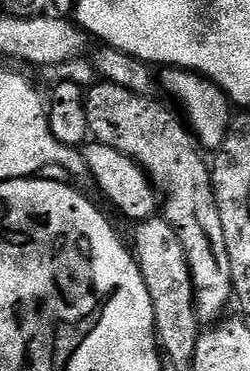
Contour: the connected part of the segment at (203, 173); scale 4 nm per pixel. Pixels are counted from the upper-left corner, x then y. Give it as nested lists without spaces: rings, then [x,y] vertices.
[[[99,81],[97,85],[86,90],[86,115],[93,141],[108,144],[108,148],[116,148],[116,152],[131,158],[153,182],[155,191],[164,203],[164,210],[166,206],[164,217],[184,244],[194,285],[198,321],[202,324],[217,323],[227,313],[226,305],[229,302],[231,305],[234,285],[232,264],[228,260],[228,244],[224,240],[224,224],[220,224],[220,212],[214,199],[212,170],[207,159],[205,162],[201,158],[203,155],[196,145],[196,139],[184,125],[183,119],[177,113],[174,115],[168,107],[161,106],[157,97],[136,96],[136,92],[128,92],[128,88],[120,88],[111,82]]]

